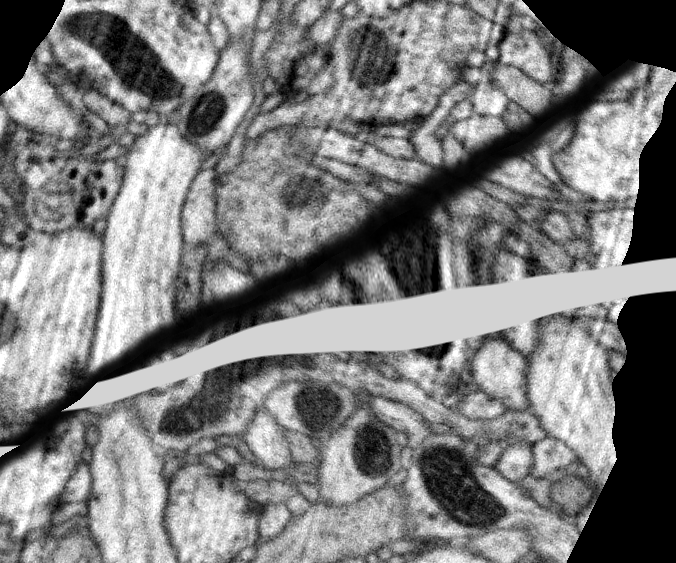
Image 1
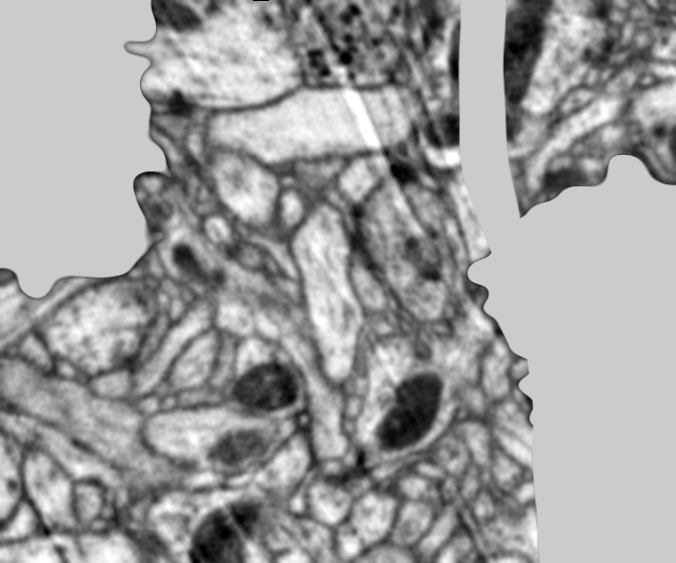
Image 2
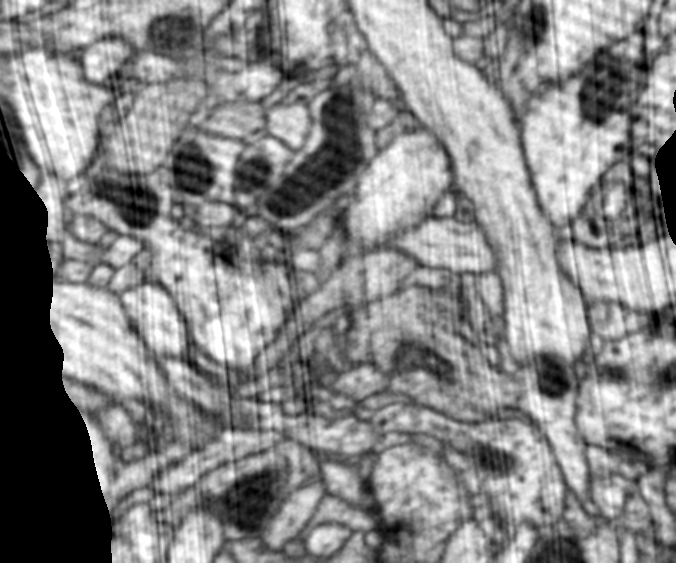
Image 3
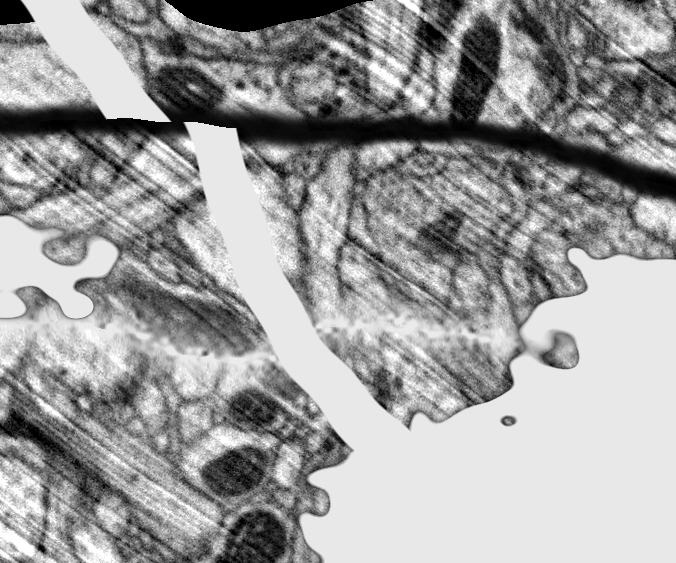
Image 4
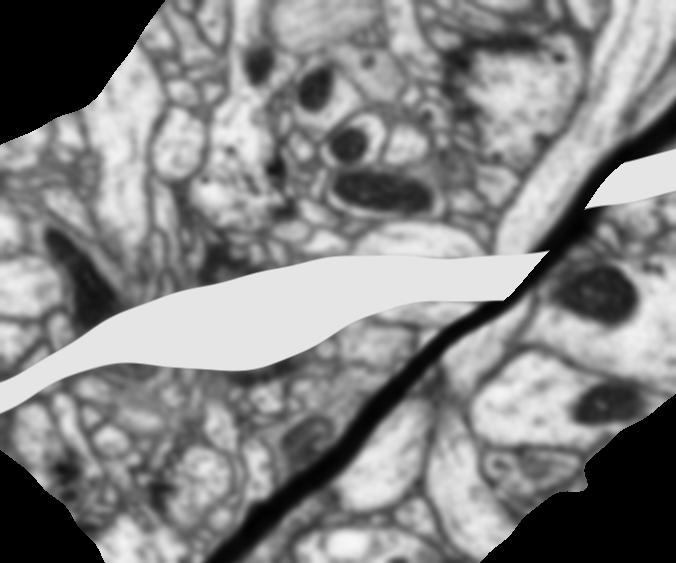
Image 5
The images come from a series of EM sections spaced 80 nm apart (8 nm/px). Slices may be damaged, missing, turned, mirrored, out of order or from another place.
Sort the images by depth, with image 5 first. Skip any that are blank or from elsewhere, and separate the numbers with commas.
5, 3, 4, 1, 2

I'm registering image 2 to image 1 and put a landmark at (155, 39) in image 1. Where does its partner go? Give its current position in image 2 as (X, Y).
(551, 41)

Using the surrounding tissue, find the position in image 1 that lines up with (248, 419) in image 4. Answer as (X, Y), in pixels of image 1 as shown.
(326, 411)

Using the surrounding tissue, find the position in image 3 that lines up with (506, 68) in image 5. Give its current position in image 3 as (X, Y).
(286, 22)

